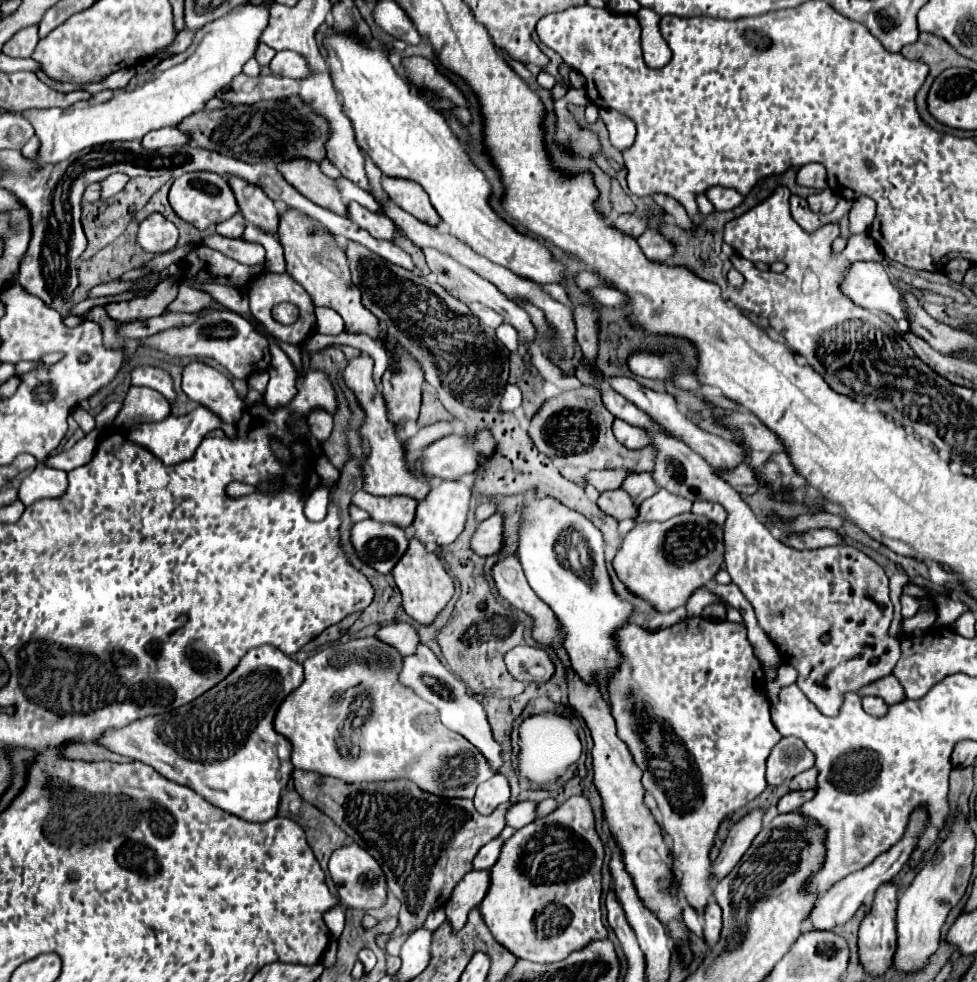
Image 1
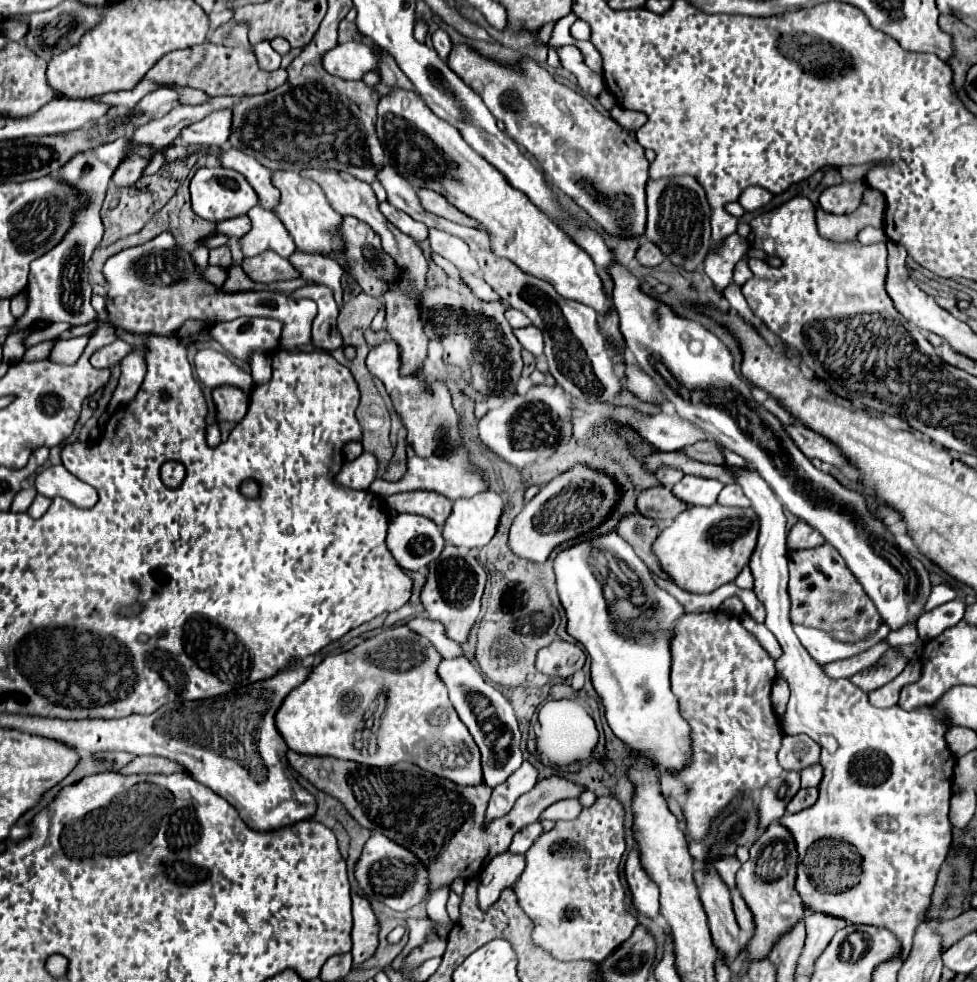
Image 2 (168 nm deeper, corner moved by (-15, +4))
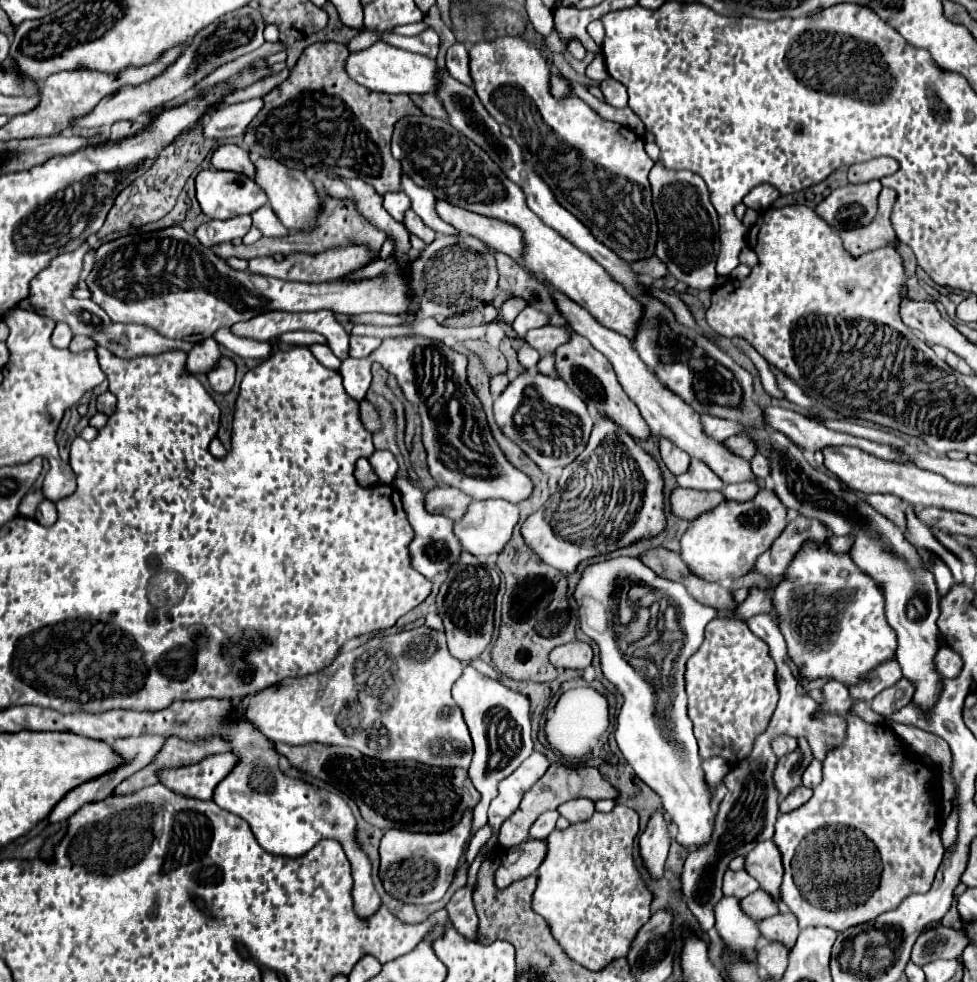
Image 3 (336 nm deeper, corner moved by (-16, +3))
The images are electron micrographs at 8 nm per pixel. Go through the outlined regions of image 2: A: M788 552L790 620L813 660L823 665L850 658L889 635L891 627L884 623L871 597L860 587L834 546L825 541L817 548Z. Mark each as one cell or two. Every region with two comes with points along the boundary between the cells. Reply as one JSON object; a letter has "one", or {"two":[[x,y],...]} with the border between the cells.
{"A":{"two":[[883,622],[870,638],[853,642],[840,641],[815,627],[793,625]]}}

